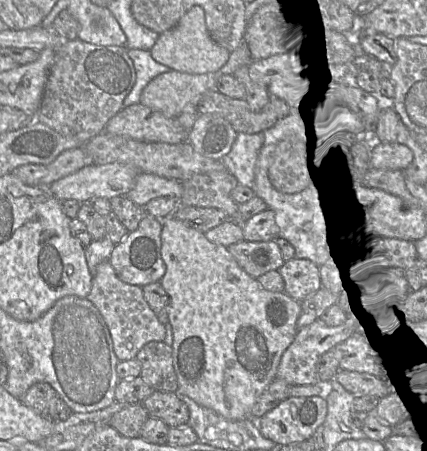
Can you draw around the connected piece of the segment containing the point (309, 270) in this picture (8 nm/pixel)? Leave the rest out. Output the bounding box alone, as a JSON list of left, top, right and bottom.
[278,257,320,302]

